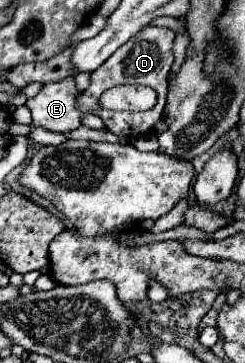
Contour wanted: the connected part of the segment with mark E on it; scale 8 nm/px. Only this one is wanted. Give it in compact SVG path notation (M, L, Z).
M75 76L45 84L35 98L27 100L27 108L33 114L31 128L39 126L51 132L71 132L79 128L85 112L77 106L77 96Z

